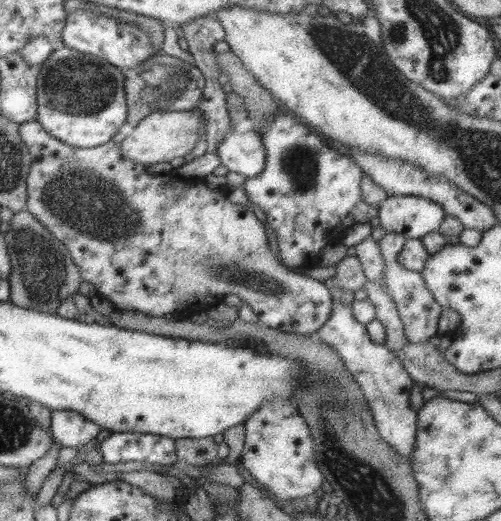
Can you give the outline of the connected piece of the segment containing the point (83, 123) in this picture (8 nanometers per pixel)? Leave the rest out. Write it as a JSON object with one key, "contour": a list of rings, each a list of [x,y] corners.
{"contour":[[[65,46],[51,51],[39,67],[35,120],[53,138],[75,148],[93,148],[111,139],[127,118],[123,70],[102,58]]]}

